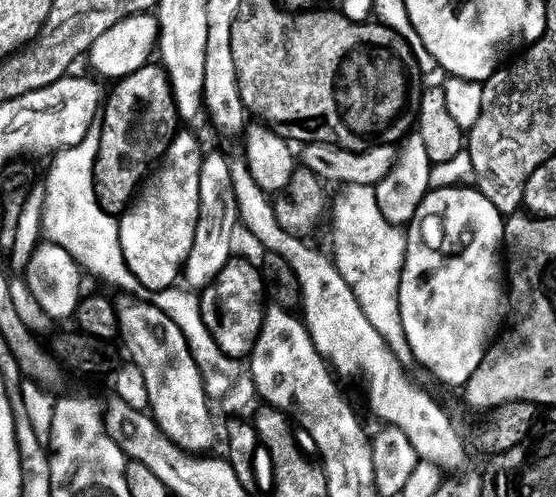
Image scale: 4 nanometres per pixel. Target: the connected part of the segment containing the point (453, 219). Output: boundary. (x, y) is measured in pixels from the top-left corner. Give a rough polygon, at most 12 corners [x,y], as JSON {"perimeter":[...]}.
{"perimeter":[[449,187],[406,254],[405,343],[464,384],[498,334],[505,219]]}

